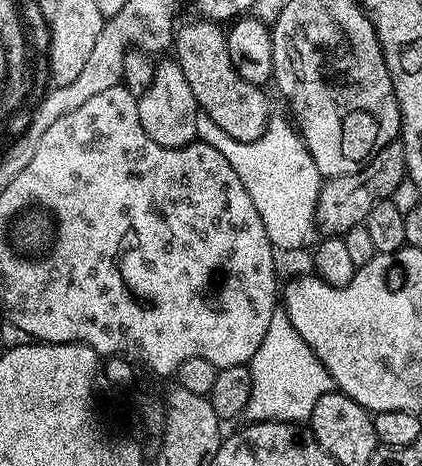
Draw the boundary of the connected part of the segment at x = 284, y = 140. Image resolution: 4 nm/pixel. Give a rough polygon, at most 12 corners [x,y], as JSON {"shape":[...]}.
{"shape":[[208,114],[198,140],[228,158],[278,250],[315,243],[324,183],[297,127],[271,115],[236,142]]}

